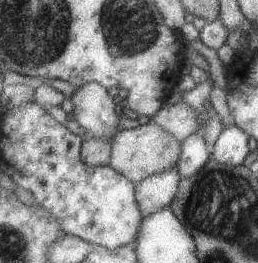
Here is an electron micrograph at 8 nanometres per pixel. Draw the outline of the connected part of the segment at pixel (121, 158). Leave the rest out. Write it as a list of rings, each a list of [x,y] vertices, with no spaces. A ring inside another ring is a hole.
[[[149,122],[131,130],[121,130],[112,142],[113,158],[111,166],[138,184],[157,173],[178,167],[183,156],[183,143],[157,122]]]

